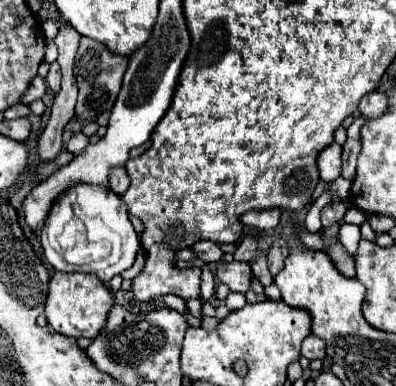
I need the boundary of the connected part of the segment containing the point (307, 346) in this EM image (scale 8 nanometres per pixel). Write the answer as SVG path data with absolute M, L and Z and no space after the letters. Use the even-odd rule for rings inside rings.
M307 336L307 338L303 340L301 354L309 360L313 360L313 358L323 360L323 358L325 358L325 344L323 344L323 340L319 340L317 336Z

